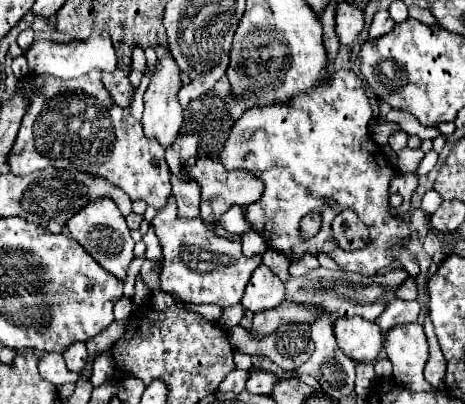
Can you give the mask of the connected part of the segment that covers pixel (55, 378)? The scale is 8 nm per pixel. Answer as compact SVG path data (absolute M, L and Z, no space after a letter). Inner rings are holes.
M48 352L48 354L44 354L44 356L40 358L38 370L40 370L40 374L42 374L48 382L51 382L55 386L66 383L75 384L79 377L77 373L67 369L62 354L56 354L56 352Z

